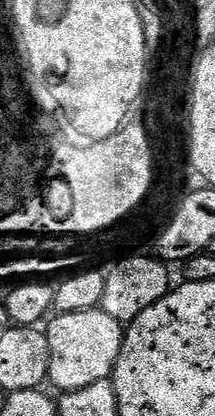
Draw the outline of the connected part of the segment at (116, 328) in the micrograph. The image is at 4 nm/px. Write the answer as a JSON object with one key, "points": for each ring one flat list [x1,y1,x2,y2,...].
{"points":[[102,307,60,312,46,325,45,331,49,342,47,379,59,387,60,393,81,390,85,386,93,386,93,382,111,379,117,354,121,354,125,328,118,320,109,318]]}

